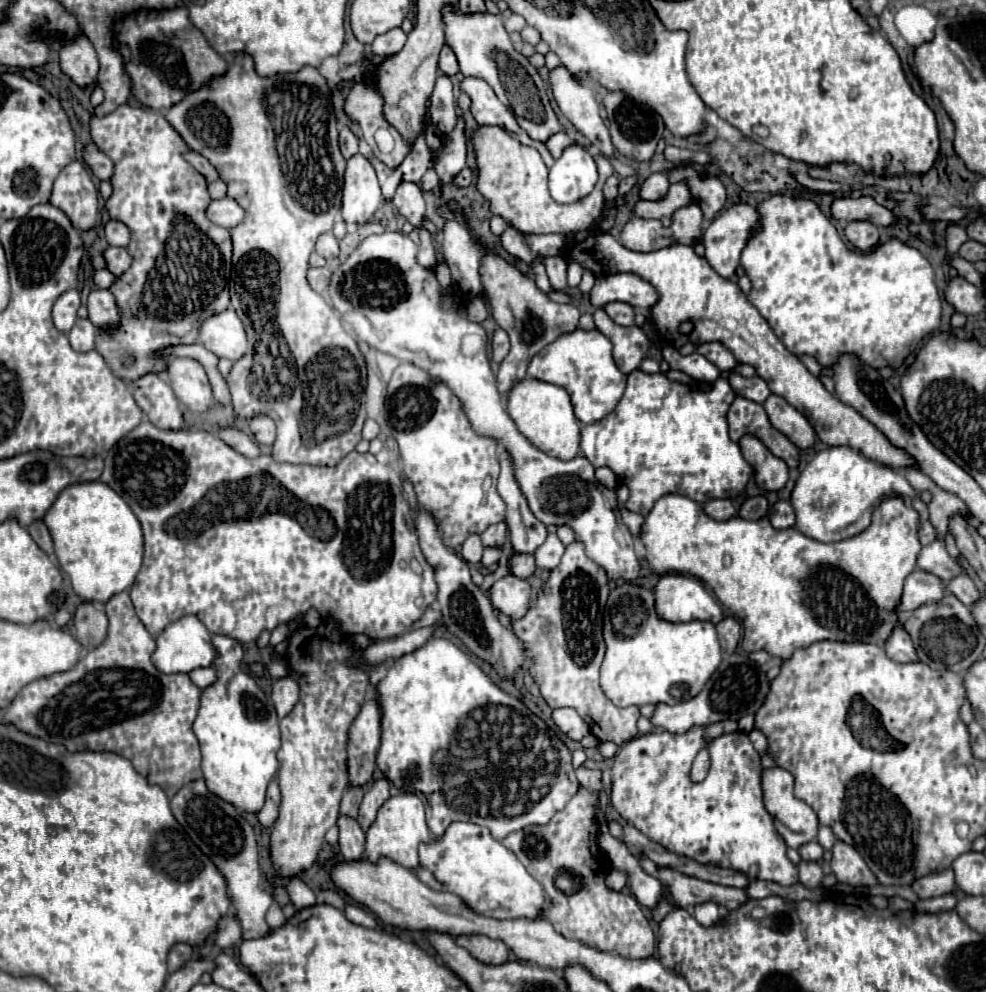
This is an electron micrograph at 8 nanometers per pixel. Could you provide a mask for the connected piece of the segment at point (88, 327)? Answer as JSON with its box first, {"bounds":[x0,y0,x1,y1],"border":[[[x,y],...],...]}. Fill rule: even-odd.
{"bounds":[68,318,96,352],"border":[[[78,318],[74,328],[68,334],[68,340],[70,340],[70,346],[76,352],[90,352],[90,350],[94,350],[94,344],[96,344],[96,328],[94,328],[94,324],[88,318],[86,320]]]}

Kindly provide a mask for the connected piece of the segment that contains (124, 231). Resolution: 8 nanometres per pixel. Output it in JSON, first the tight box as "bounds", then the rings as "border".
{"bounds":[106,220,130,246],"border":[[[110,220],[106,224],[106,240],[110,246],[128,246],[130,242],[130,230],[122,222]]]}

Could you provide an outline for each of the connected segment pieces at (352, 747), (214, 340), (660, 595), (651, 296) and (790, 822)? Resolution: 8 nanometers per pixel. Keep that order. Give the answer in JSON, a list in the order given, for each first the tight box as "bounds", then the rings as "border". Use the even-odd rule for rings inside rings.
[{"bounds":[348,694,380,786],"border":[[[376,694],[366,700],[358,718],[350,728],[348,768],[350,784],[364,786],[372,780],[376,768],[376,752],[380,746],[380,706]]]},{"bounds":[200,308,248,360],"border":[[[228,308],[202,322],[200,344],[218,358],[240,360],[248,348],[248,338],[242,320],[232,308]]]},{"bounds":[654,574,724,624],"border":[[[664,574],[654,592],[658,616],[668,622],[706,620],[718,624],[724,618],[720,604],[706,592],[698,578]]]},{"bounds":[590,274,658,308],"border":[[[608,274],[596,278],[590,292],[590,302],[594,308],[604,308],[610,302],[626,302],[638,308],[650,308],[658,300],[652,284],[636,274]]]},{"bounds":[762,766,818,848],"border":[[[774,766],[774,768],[764,768],[762,770],[762,796],[764,796],[766,810],[776,820],[776,824],[780,824],[780,826],[776,826],[776,830],[780,832],[784,842],[790,848],[800,848],[802,844],[808,844],[808,842],[812,842],[816,838],[816,834],[818,834],[818,818],[816,818],[816,812],[806,802],[798,800],[792,794],[792,788],[794,788],[794,778],[784,768]]]}]

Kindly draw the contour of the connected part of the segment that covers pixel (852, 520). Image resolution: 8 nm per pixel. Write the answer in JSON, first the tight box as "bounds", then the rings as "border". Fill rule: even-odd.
{"bounds":[790,446,936,544],"border":[[[848,446],[826,448],[818,452],[800,472],[790,500],[796,512],[796,528],[800,532],[818,542],[840,542],[866,530],[870,526],[874,508],[884,498],[892,496],[910,498],[908,506],[920,514],[920,530],[918,530],[920,542],[922,544],[934,542],[936,532],[928,522],[928,508],[916,496],[914,488],[908,484],[904,474],[890,466],[878,464]]]}

